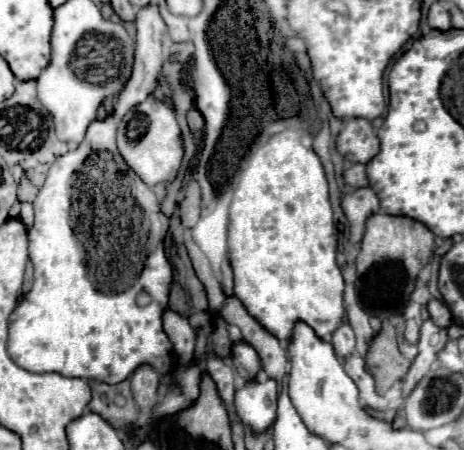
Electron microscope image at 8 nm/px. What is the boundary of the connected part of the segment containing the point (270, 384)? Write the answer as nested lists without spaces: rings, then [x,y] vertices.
[[[253,378],[253,382],[247,382],[235,392],[235,408],[243,424],[253,432],[265,432],[275,422],[277,382],[273,378],[265,382]]]

